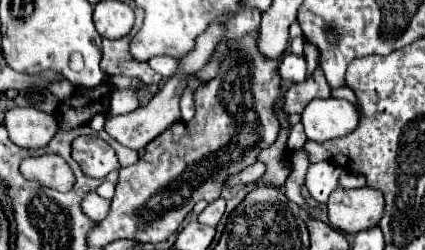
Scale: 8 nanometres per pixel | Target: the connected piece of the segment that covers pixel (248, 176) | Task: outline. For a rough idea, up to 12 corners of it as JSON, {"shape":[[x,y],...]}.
{"shape":[[255,162],[231,178],[229,186],[257,182],[265,174],[265,164]]}

